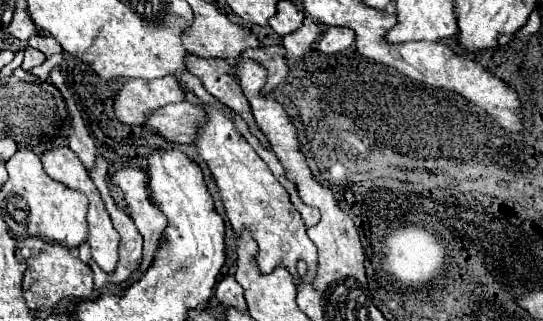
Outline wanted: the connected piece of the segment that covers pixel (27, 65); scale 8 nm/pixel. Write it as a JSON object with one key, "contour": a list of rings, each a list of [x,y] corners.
{"contour":[[[28,47],[28,49],[26,49],[26,57],[24,57],[24,63],[22,63],[22,69],[30,71],[32,67],[36,67],[36,65],[44,63],[44,59],[46,59],[46,57],[44,57],[44,53],[42,53],[42,51]]]}

